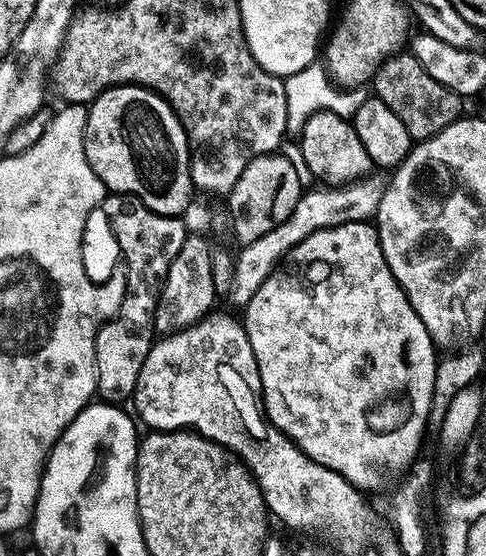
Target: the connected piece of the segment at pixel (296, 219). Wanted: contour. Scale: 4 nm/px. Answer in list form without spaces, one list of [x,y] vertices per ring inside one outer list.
[[[363,176],[355,179],[354,182],[345,182],[343,186],[327,186],[322,184],[317,187],[319,190],[307,189],[303,193],[302,199],[296,204],[296,208],[292,208],[292,216],[288,216],[288,220],[284,220],[284,224],[272,228],[272,232],[268,232],[265,236],[260,236],[260,240],[252,240],[245,243],[241,247],[242,251],[237,251],[234,259],[234,279],[231,282],[231,290],[228,293],[228,299],[230,299],[231,304],[238,306],[238,308],[245,308],[252,300],[252,296],[256,296],[256,288],[260,288],[260,284],[264,284],[267,276],[273,270],[278,269],[283,259],[289,255],[290,250],[296,248],[308,236],[312,236],[314,232],[320,232],[324,228],[336,228],[340,224],[370,222],[377,215],[380,208],[380,200],[386,191],[385,183],[374,177]]]

